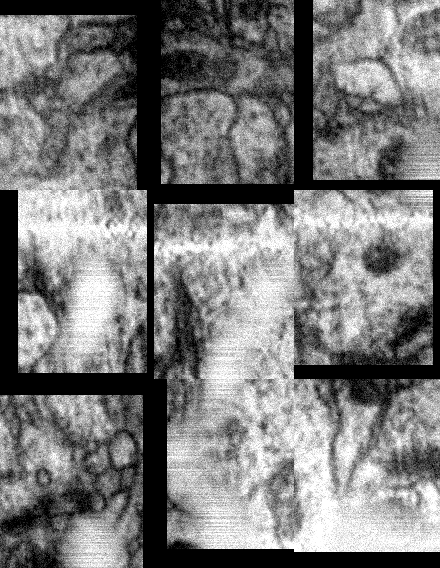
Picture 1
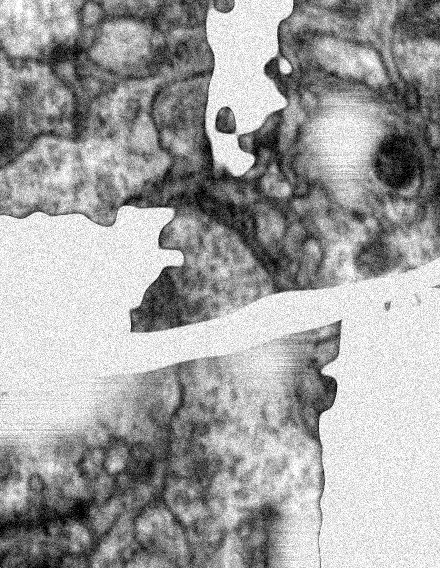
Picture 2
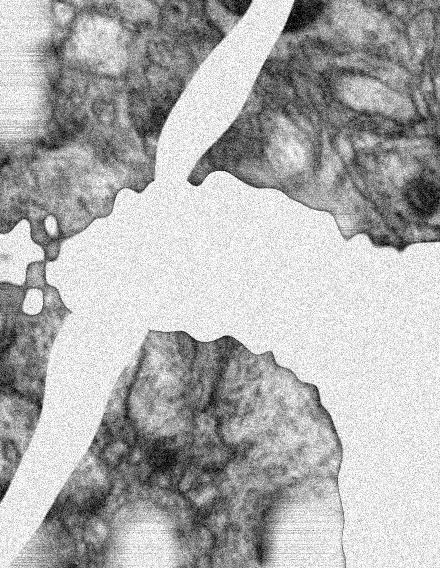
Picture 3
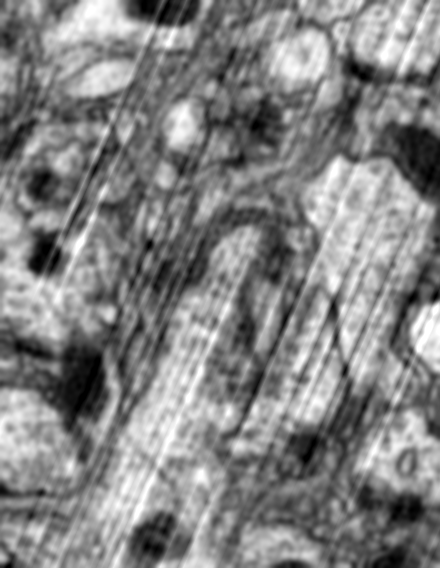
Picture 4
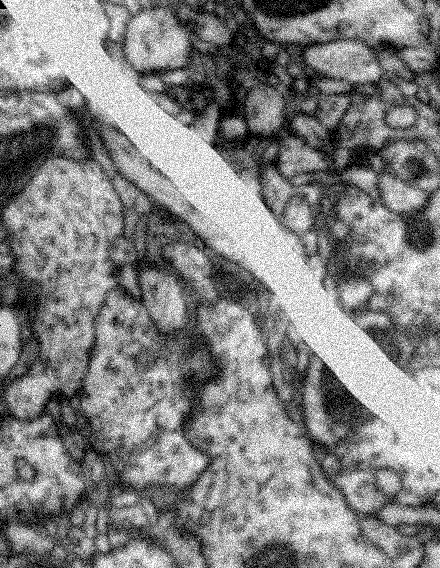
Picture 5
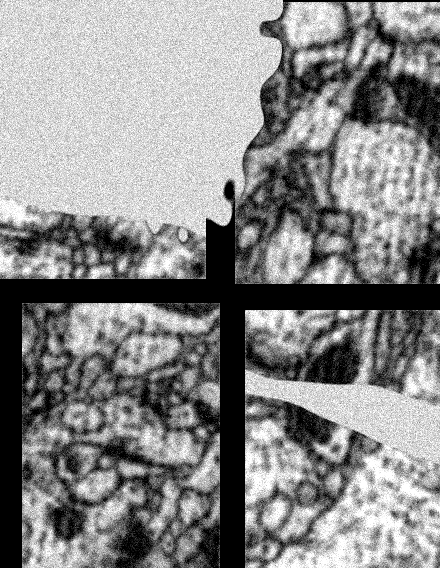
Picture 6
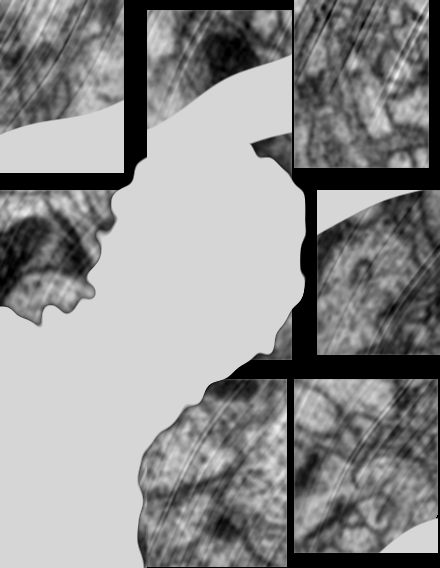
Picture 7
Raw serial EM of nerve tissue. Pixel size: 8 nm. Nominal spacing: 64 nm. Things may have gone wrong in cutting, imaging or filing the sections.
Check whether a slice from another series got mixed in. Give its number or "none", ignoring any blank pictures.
none

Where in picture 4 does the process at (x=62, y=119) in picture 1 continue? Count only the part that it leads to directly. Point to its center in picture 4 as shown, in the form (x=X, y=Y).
(x=330, y=92)

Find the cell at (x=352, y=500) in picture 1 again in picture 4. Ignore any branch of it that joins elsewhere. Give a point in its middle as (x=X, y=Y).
(x=94, y=459)

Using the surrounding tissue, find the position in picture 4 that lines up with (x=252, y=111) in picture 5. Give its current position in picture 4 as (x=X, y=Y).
(x=199, y=122)

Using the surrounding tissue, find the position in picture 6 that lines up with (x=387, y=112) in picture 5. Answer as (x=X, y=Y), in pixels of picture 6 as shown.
(x=101, y=408)

